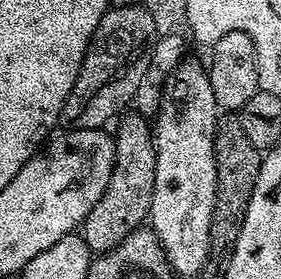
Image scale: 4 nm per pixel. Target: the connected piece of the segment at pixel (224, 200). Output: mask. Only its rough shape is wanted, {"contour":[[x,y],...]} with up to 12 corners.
{"contour":[[241,119],[214,138],[218,189],[210,250],[234,249],[263,153]]}

